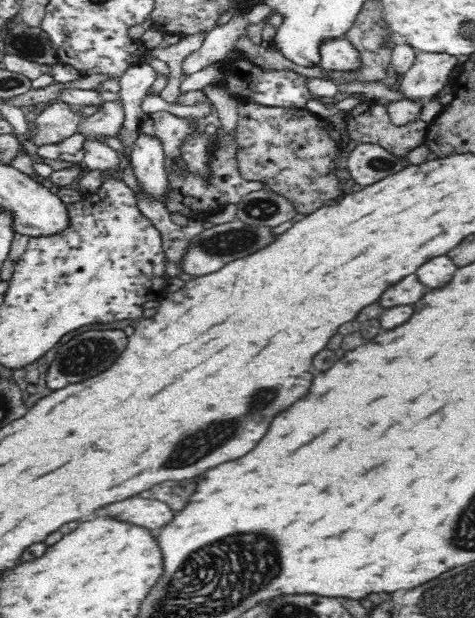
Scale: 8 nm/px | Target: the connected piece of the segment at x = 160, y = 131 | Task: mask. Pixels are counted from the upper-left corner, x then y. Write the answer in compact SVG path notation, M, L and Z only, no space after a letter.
M166 111L147 114L143 120L140 127L141 132L153 134L163 142L163 149L169 165L172 161L180 159L182 140L197 130L196 119L180 118Z

